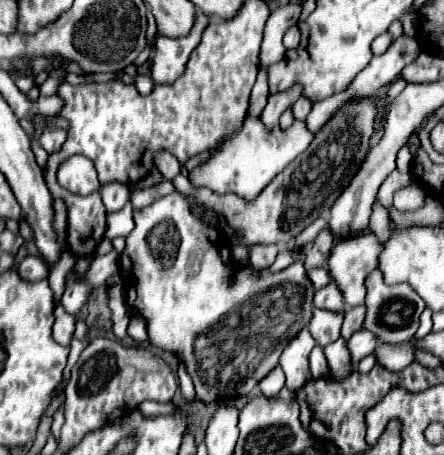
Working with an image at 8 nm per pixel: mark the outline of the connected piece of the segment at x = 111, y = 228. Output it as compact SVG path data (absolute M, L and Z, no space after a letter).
M131 200L115 213L107 215L105 236L114 239L117 236L127 236L134 228L133 207Z

